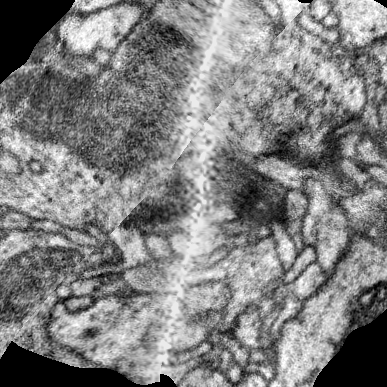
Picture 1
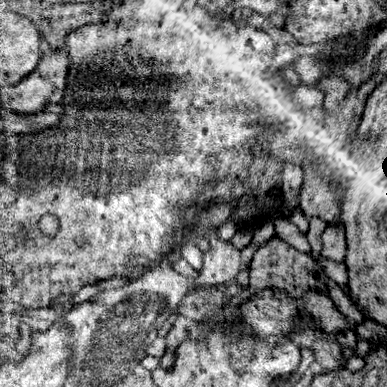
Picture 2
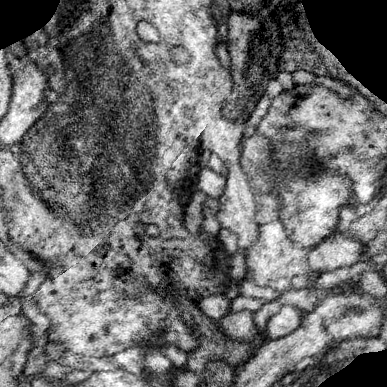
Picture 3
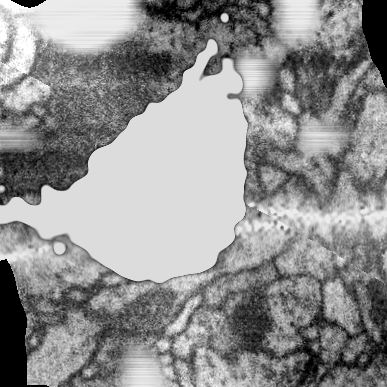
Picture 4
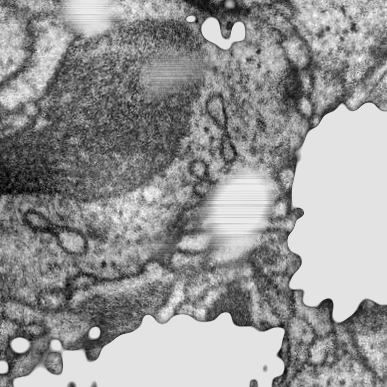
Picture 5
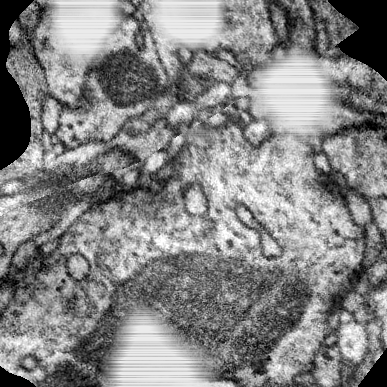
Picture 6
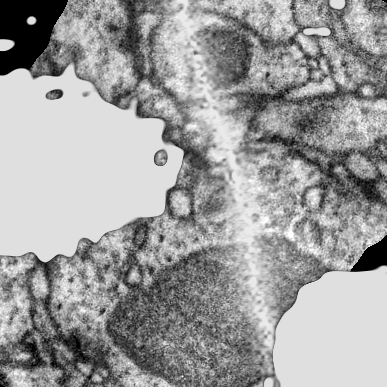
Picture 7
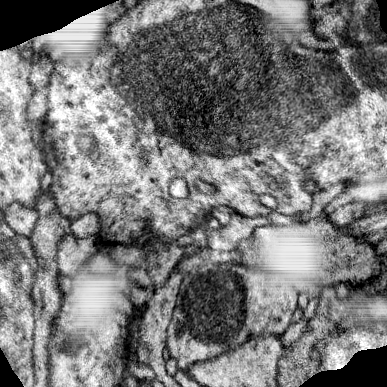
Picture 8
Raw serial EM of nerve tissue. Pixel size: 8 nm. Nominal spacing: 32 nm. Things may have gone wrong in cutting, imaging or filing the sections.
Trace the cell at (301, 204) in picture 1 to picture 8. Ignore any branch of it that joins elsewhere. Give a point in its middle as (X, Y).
(85, 226)

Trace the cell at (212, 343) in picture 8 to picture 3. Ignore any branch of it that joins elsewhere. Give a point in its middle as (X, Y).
(312, 197)

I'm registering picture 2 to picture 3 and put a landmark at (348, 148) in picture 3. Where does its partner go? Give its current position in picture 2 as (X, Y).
(236, 366)

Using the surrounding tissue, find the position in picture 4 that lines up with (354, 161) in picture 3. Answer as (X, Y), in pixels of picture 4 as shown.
(268, 365)

